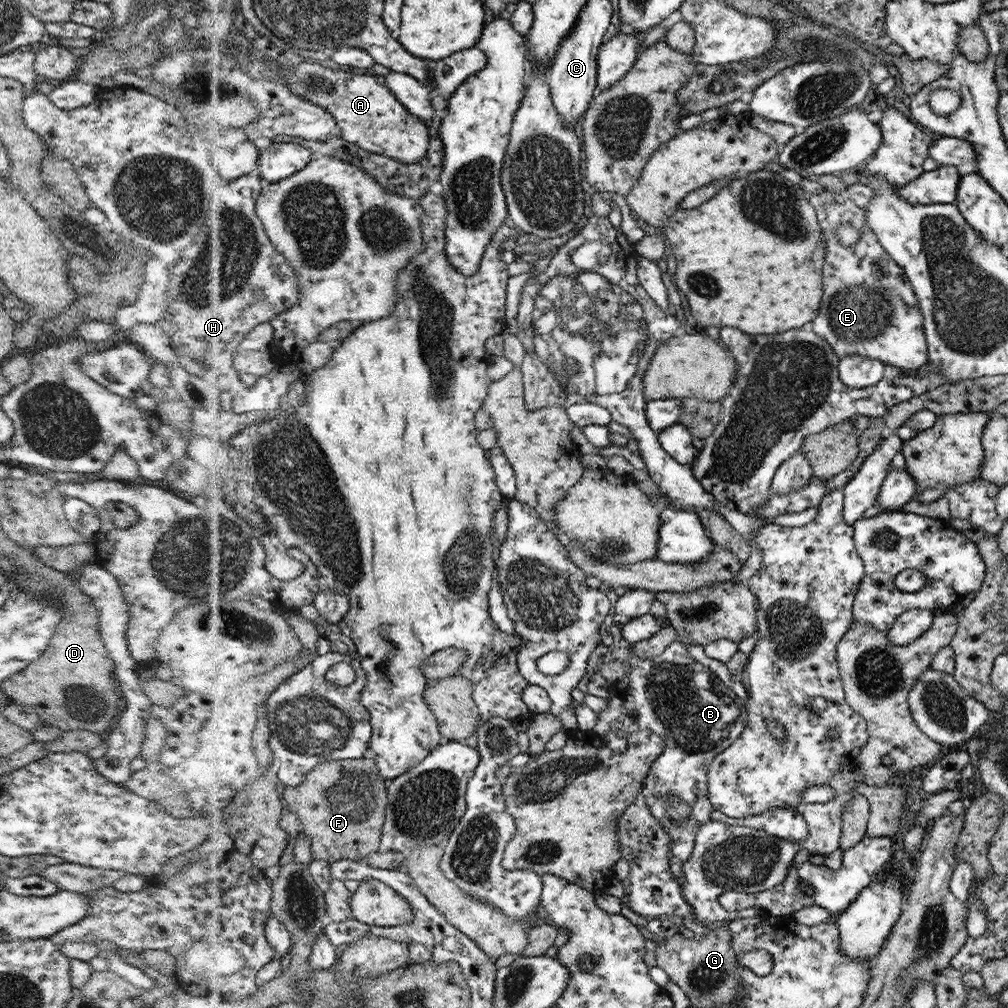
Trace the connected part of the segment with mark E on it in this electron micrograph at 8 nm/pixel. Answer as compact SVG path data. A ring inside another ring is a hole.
M825 190L821 194L811 195L808 198L817 211L822 234L827 242L824 264L826 294L822 296L822 310L818 312L818 318L812 322L814 334L825 339L840 359L845 356L860 355L876 358L887 366L912 373L921 369L929 362L929 351L928 340L925 338L924 318L918 306L916 292L902 266L890 256L881 245L876 232L867 225L865 209L852 202L844 193ZM845 222L859 228L860 233L860 238L849 247L843 245L837 237L839 224L845 224Z

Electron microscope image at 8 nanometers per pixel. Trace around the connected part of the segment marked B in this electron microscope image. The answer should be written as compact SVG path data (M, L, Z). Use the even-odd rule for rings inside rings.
M679 639L667 646L664 652L656 658L638 658L629 647L613 649L609 657L614 661L626 661L631 664L630 672L615 684L610 685L610 698L608 707L598 713L597 723L593 727L592 736L604 742L607 747L618 753L628 752L629 737L637 731L644 729L653 730L657 735L665 739L665 749L658 755L649 768L646 780L643 782L642 800L650 813L660 820L668 831L672 844L670 844L670 868L671 874L679 880L684 877L682 866L693 855L696 846L697 831L700 826L710 822L710 815L713 814L712 802L709 800L708 774L714 757L720 754L725 748L742 734L747 723L747 708L745 700L734 694L707 666L699 663L687 649L687 646ZM670 797L682 798L682 803L690 806L690 814L684 825L672 823L667 815L670 807Z

